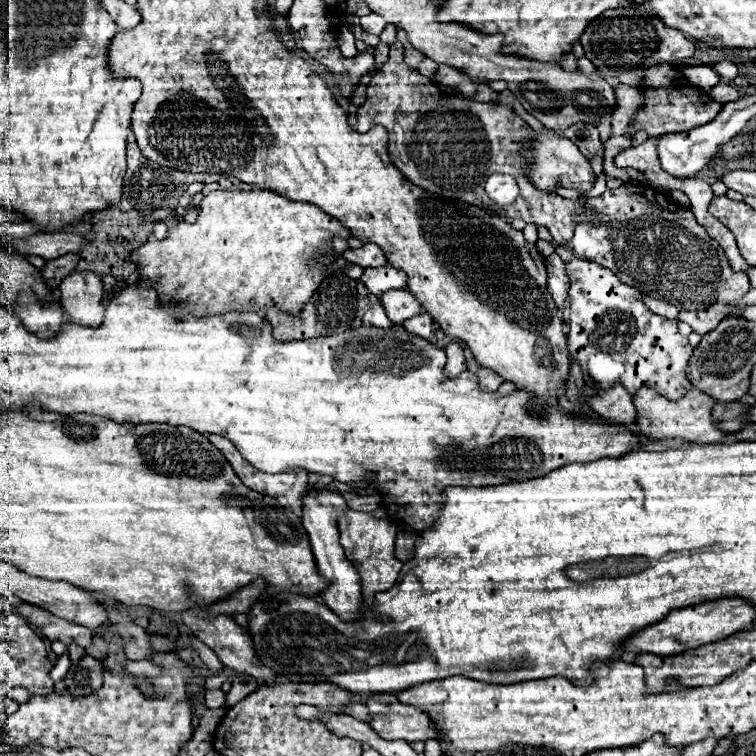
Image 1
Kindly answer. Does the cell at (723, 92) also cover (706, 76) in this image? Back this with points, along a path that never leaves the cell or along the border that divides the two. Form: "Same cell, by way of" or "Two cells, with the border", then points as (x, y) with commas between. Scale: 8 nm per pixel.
Two cells, with the border (708, 94), (716, 85), (718, 85), (718, 83), (721, 80)

